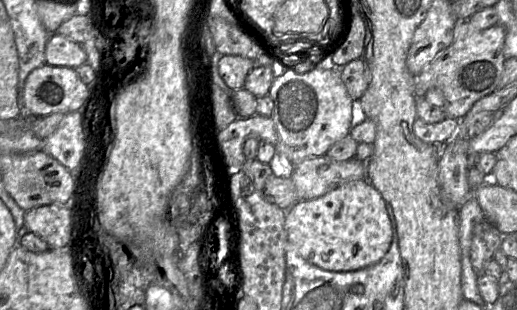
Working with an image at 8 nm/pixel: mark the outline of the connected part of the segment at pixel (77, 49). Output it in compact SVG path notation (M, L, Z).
M52 33L45 48L46 64L51 66L77 68L87 62L82 45L59 33Z

